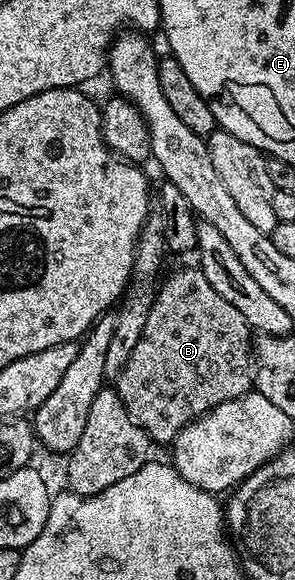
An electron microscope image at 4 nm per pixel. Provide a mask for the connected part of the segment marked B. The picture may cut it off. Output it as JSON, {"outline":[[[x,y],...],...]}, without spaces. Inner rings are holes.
{"outline":[[[199,267],[180,269],[155,290],[145,330],[134,347],[114,388],[126,411],[147,431],[149,438],[167,446],[176,440],[182,429],[208,410],[228,400],[238,399],[254,385],[254,333],[238,307],[226,303]]]}

